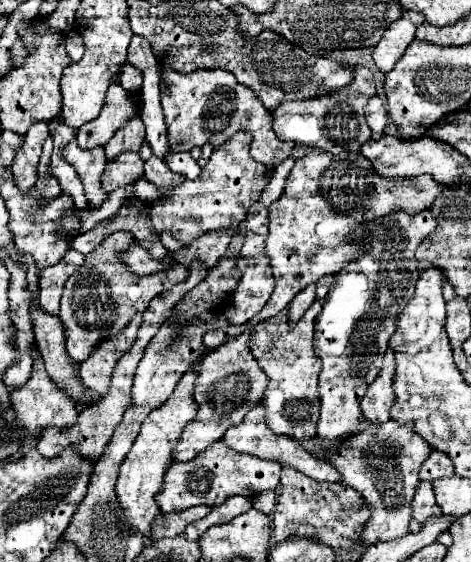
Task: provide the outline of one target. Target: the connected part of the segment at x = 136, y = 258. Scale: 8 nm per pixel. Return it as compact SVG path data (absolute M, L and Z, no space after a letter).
M135 241L135 243L131 245L131 249L123 253L123 259L125 259L125 263L129 265L129 269L131 269L133 273L137 273L137 275L151 275L151 273L165 271L165 269L169 269L169 267L175 265L173 257L171 257L171 259L165 259L165 261L155 261L155 259L151 259L149 253L147 253L147 249L143 249L143 247L139 245L139 241Z

